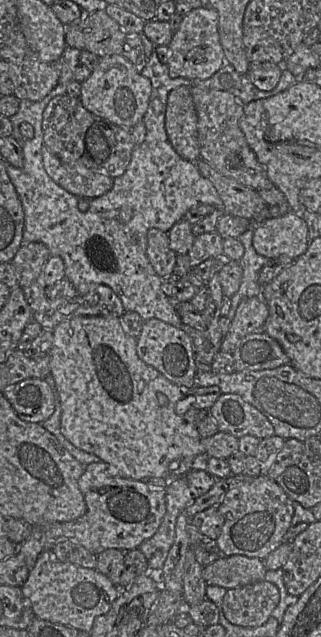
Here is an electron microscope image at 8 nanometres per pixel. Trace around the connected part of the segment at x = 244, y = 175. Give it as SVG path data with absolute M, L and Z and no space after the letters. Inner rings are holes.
M191 85L190 92L198 116L200 158L223 175L252 189L263 190L275 186L265 167L258 161L254 151L248 145L241 130L240 120L244 114L244 105L238 98L227 91L194 85Z

